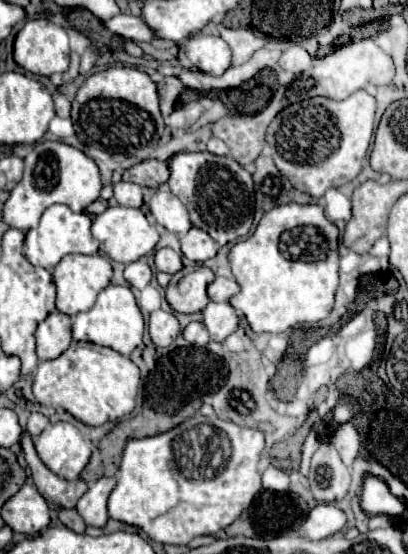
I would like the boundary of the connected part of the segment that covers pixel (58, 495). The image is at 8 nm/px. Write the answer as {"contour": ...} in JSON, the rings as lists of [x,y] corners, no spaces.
{"contour":[[[23,433],[21,447],[25,451],[25,459],[31,467],[31,475],[33,475],[33,481],[35,481],[39,493],[57,507],[75,507],[75,501],[87,491],[87,483],[83,479],[67,481],[67,479],[61,479],[55,473],[51,473],[37,457],[29,433]]]}

